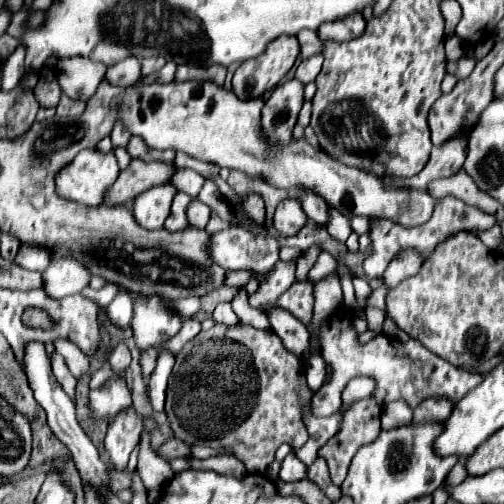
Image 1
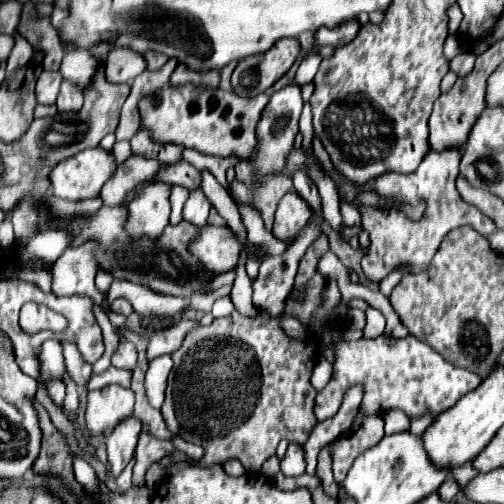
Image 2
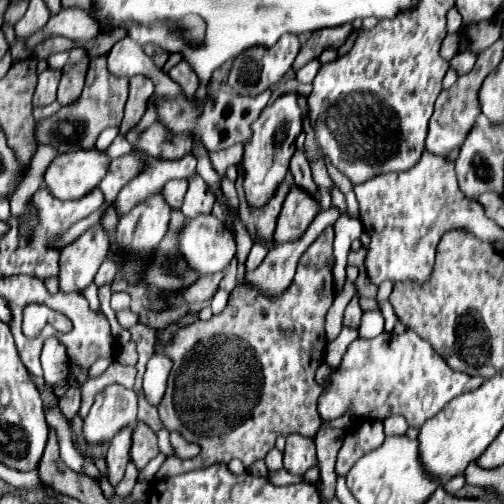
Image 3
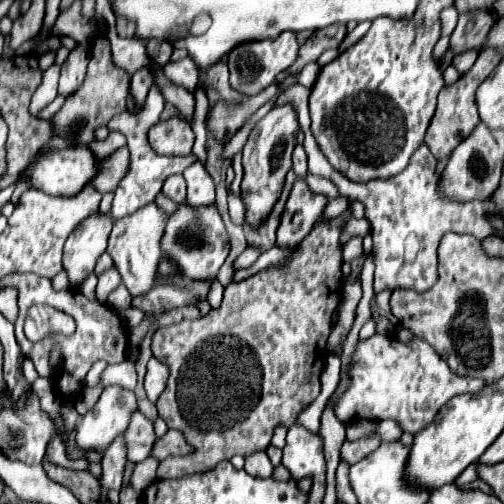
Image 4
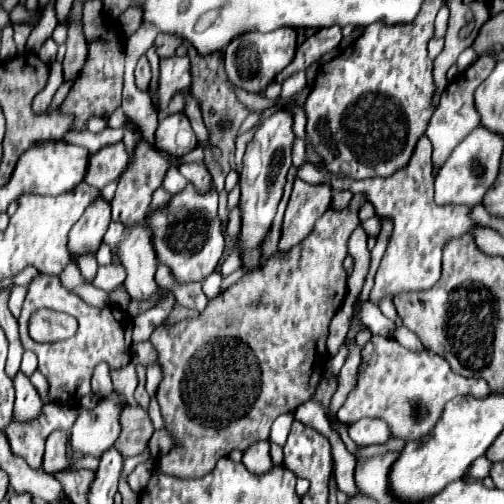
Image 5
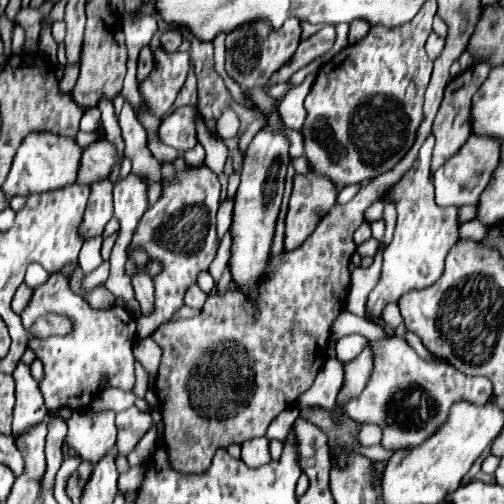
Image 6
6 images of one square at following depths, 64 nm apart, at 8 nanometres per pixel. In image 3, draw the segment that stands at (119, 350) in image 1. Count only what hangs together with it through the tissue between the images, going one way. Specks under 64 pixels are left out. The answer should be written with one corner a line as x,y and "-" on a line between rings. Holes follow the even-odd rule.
134,342
124,344
124,346
120,348
118,356
116,356
116,362
120,362
120,364
130,364
130,366
134,366
136,360
138,360
138,352
136,352
136,344
134,344

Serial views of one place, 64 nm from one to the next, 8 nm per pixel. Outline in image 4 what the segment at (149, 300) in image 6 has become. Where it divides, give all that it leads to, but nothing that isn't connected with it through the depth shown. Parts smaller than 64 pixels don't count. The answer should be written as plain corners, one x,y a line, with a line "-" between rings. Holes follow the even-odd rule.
150,204
148,208
142,208
140,212
126,216
124,220
116,220
112,226
106,250
112,256
118,272
122,274
122,284
128,288
132,296
146,294
156,284
158,264
162,260
160,236
164,232
164,224
166,224
166,214
162,214
156,208
156,204

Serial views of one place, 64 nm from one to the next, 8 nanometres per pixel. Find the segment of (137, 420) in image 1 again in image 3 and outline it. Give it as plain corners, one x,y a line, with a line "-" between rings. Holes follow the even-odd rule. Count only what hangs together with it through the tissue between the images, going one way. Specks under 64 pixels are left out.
124,428
110,440
106,452
106,476
112,486
120,484
120,480
124,478
124,470
130,462
130,434
132,428

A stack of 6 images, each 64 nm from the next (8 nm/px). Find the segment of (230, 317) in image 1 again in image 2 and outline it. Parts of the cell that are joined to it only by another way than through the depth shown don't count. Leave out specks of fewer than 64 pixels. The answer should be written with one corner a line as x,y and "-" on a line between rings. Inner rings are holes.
220,296
220,298
214,302
214,306
212,306
212,316
214,316
214,318
230,316
232,310
234,310
234,306
232,306
230,296

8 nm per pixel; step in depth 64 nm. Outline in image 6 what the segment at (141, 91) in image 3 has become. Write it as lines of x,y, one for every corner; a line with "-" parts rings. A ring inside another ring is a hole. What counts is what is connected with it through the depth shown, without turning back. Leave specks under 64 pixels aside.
144,46
138,56
138,80
144,80
152,72
152,68
154,68
152,50
150,50
150,46

